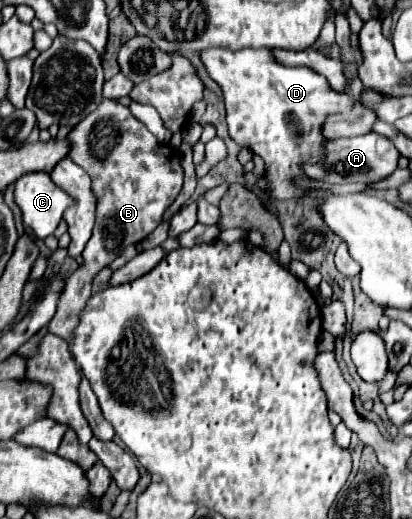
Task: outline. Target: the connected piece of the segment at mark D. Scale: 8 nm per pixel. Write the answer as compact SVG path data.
M208 48L200 52L202 64L208 76L222 88L226 100L226 120L230 128L230 138L240 144L248 146L254 154L258 154L266 164L266 180L272 186L272 196L282 200L296 200L302 196L302 190L296 188L290 180L294 176L304 176L300 170L302 162L320 162L322 160L322 122L330 114L346 112L352 108L352 98L346 92L334 92L328 86L328 80L306 66L290 68L276 62L270 50L224 50L224 48Z

